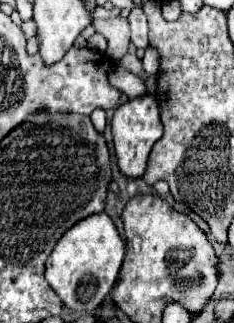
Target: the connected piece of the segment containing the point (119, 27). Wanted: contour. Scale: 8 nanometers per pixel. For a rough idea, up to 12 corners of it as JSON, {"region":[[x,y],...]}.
{"region":[[128,18],[92,22],[108,40],[106,54],[118,62],[130,46]]}

